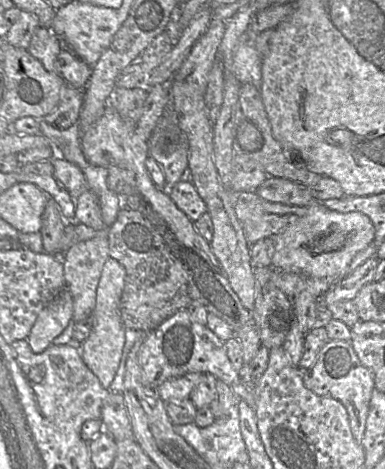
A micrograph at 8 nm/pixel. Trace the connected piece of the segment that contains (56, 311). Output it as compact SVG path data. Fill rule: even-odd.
M65 288L39 313L26 339L33 352L43 352L72 320L73 298L70 291Z

